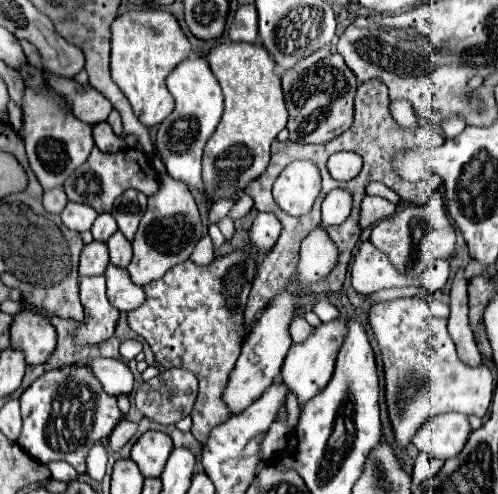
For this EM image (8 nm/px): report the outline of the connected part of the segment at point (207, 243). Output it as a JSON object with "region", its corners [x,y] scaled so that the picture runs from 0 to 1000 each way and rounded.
{"region":[[[412,474],[400,494],[392,498],[388,514],[384,514],[384,526],[396,530],[396,534],[420,534],[424,526],[432,522],[432,502],[428,502],[428,486],[420,474]]]}

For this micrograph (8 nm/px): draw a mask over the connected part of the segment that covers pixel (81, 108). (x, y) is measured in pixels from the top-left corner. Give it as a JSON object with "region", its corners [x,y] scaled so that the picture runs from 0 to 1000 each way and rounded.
{"region":[[[98,154],[98,170],[143,206],[147,235],[175,251],[215,243],[219,227],[227,223],[223,206],[203,186],[191,186],[191,178],[183,174],[163,174],[151,162],[122,154]]]}

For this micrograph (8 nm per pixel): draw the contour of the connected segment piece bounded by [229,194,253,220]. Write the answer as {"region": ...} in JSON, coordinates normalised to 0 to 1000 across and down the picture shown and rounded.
{"region":[[[488,393],[480,405],[476,405],[476,413],[464,421],[464,429],[460,429],[460,437],[468,441],[468,445],[476,445],[476,441],[488,441],[500,425],[508,421],[508,405],[496,397],[496,393]]]}

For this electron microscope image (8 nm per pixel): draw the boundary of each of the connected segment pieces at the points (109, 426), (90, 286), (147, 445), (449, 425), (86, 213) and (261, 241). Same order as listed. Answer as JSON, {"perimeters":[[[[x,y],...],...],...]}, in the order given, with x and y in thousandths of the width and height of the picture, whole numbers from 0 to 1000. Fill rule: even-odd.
{"perimeters":[[[[135,737],[78,761],[42,798],[42,838],[46,874],[34,899],[82,939],[94,939],[98,931],[131,931],[159,960],[175,955],[179,911],[199,891],[215,887],[247,850],[235,806],[207,794],[207,781],[183,761],[183,745],[171,737]]],[[[167,559],[163,579],[163,615],[171,623],[171,644],[155,668],[155,688],[163,696],[199,696],[215,688],[235,656],[239,628],[227,623],[211,599],[211,559]]],[[[291,874],[263,907],[263,931],[295,968],[319,968],[347,911],[347,895],[327,874]]],[[[894,834],[882,842],[865,842],[833,874],[829,899],[845,915],[898,931],[926,915],[942,874],[946,874],[946,862],[938,854],[938,842],[922,834]]],[[[139,409],[131,417],[131,425],[122,429],[122,445],[127,453],[139,462],[139,466],[151,466],[151,470],[171,470],[187,457],[191,441],[199,433],[175,417],[175,413],[155,413],[155,409]]],[[[516,433],[516,441],[508,445],[508,457],[504,457],[504,494],[524,506],[524,510],[536,510],[560,482],[564,474],[564,449],[556,445],[552,433]]]]}

